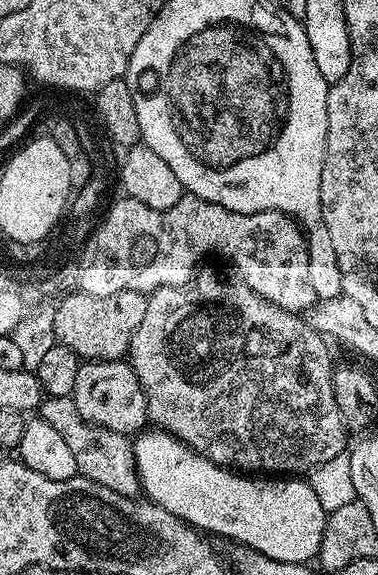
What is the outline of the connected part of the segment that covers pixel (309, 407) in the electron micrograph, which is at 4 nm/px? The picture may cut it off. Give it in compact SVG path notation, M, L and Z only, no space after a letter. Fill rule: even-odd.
M200 270L194 281L185 287L158 287L147 295L145 318L133 333L129 362L137 373L137 381L141 381L141 389L145 389L148 420L158 430L169 432L198 455L204 455L221 467L230 467L240 473L278 473L283 477L295 477L300 473L314 471L325 461L333 461L333 457L344 454L349 443L348 429L343 424L341 409L337 409L337 401L333 397L335 367L331 363L331 351L327 346L328 340L313 330L302 314L286 311L268 299L262 299L256 291L249 289L245 281L239 280L238 283L235 279L222 279L211 271Z

